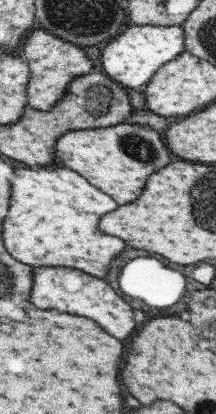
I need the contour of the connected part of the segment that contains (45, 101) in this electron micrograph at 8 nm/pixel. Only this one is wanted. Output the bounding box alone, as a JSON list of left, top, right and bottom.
[21,27,92,111]

